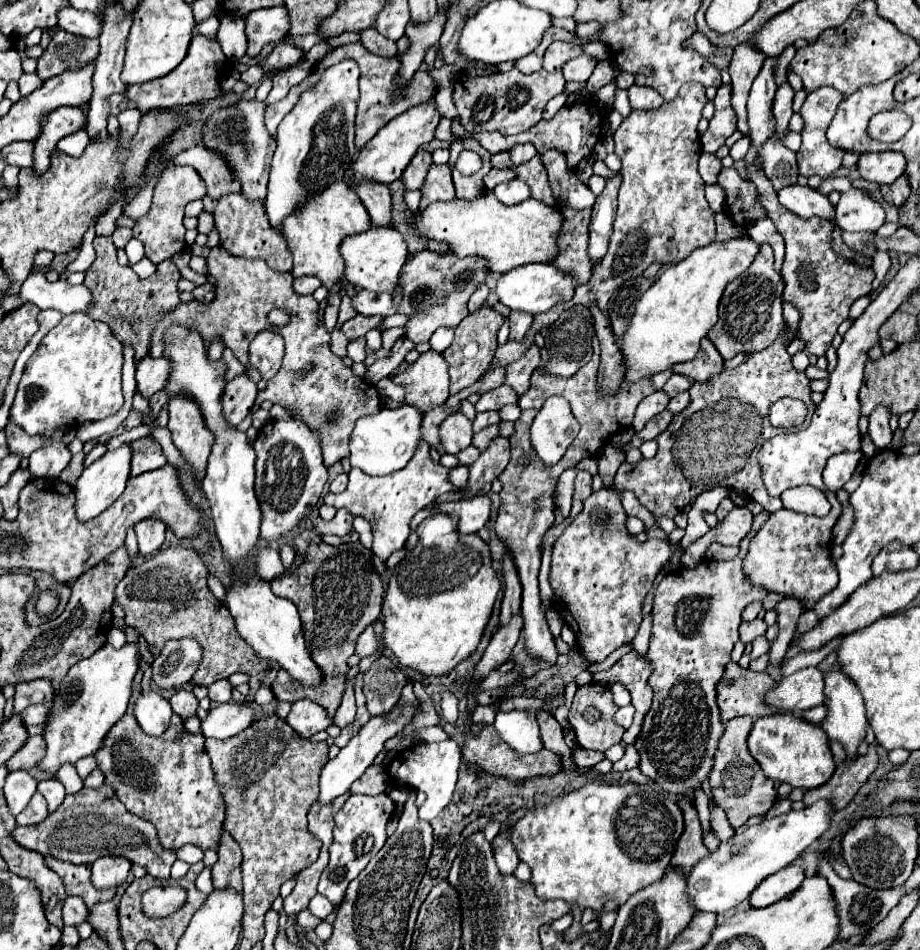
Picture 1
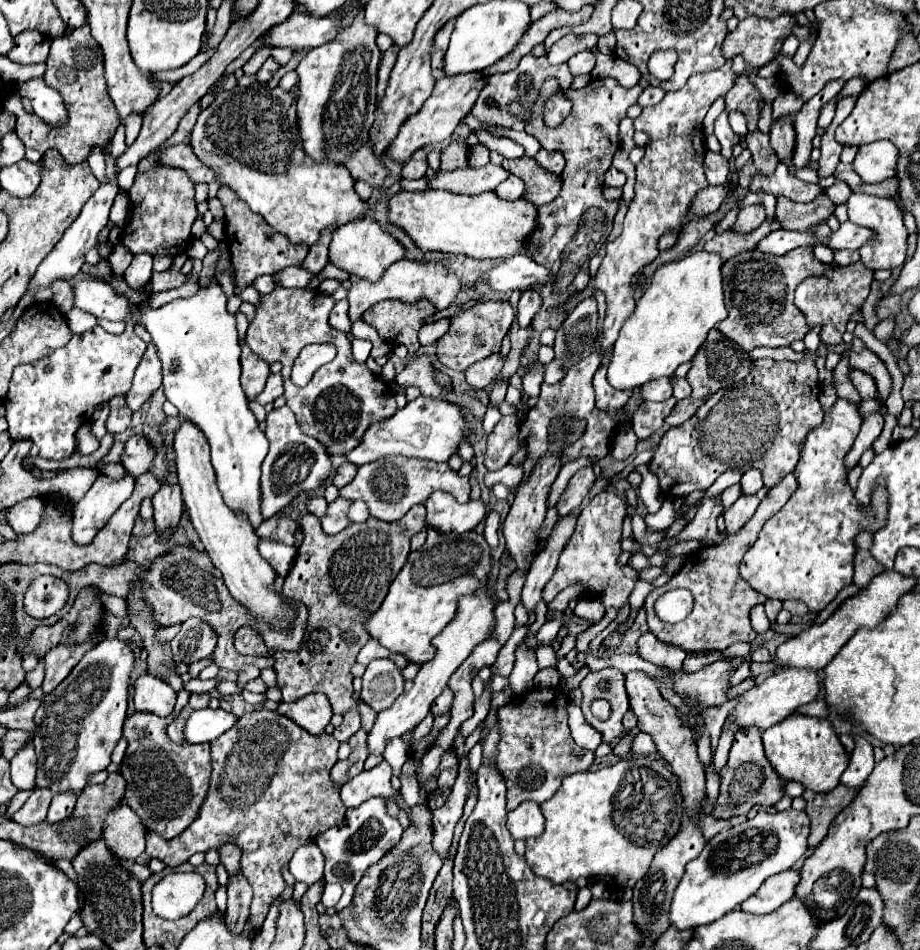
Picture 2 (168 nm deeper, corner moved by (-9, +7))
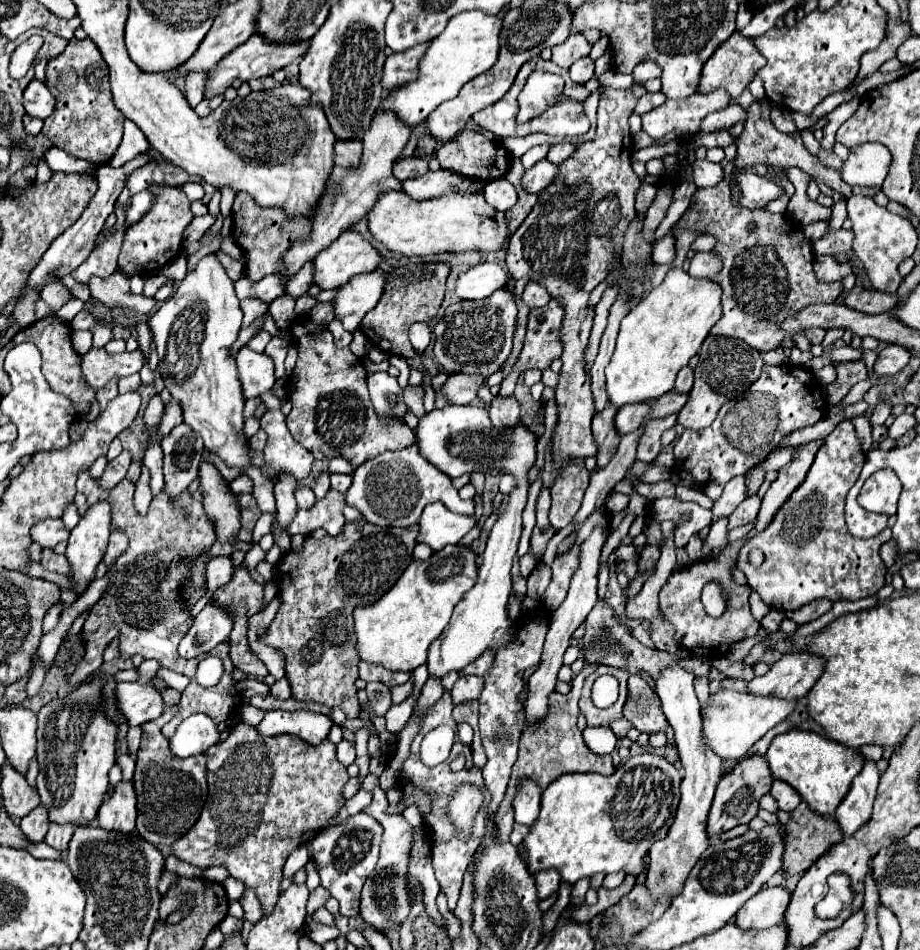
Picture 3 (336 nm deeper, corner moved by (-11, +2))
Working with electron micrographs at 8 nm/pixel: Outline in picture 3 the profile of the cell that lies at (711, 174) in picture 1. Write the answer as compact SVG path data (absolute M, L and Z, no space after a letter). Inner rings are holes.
M697 159L693 163L693 177L697 187L713 187L723 179L723 169L719 163L711 163L707 159Z

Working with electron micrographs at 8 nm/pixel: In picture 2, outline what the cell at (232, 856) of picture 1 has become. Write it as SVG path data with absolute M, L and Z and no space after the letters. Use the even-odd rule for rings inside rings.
M241 870L229 878L227 896L229 896L229 900L227 900L225 920L227 920L229 930L239 934L239 932L243 932L243 926L247 922L249 904L251 904L251 898L253 898L251 884L245 880Z

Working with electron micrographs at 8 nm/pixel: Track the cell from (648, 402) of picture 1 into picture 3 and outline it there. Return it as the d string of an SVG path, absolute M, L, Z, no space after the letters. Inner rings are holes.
M671 415L671 417L665 417L665 419L655 419L647 425L641 441L639 441L639 447L637 447L637 459L643 461L643 463L651 463L657 459L657 455L661 453L661 435L663 431L671 429L673 425L677 423L677 417Z

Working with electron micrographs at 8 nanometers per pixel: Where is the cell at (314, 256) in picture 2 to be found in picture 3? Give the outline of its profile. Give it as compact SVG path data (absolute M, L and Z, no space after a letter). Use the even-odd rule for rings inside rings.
M313 263L305 265L305 267L295 275L295 279L291 279L291 283L287 285L285 293L291 295L293 299L297 299L297 297L301 297L303 293L307 293L311 285L313 285Z

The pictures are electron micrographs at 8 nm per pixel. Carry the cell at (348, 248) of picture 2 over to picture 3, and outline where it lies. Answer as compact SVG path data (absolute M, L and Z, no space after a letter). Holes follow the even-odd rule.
M345 231L331 247L313 259L313 283L319 289L337 289L353 275L371 273L381 257L359 233Z

